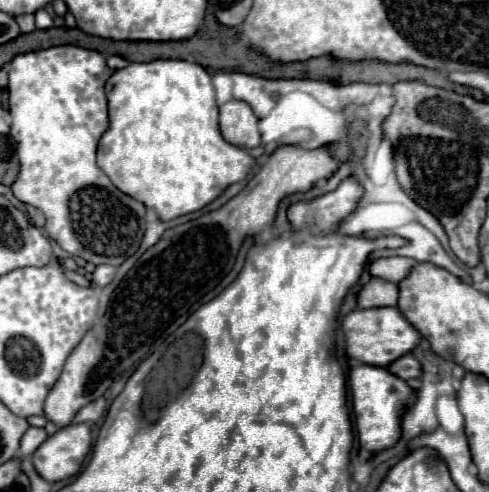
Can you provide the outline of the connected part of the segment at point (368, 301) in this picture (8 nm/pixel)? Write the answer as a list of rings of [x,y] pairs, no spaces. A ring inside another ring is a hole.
[[[372,278],[358,294],[360,308],[378,308],[378,306],[396,306],[398,304],[398,286],[382,278]]]

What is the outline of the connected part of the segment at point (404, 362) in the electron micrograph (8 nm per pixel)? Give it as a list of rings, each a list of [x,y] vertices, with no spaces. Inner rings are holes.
[[[406,354],[406,356],[398,358],[396,362],[392,362],[388,366],[388,370],[392,374],[398,374],[402,380],[412,380],[412,378],[422,376],[422,366],[420,366],[418,358],[414,358],[414,354]]]

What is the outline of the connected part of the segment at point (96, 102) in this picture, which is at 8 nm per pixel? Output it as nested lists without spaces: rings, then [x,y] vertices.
[[[54,46],[48,50],[28,52],[16,56],[8,64],[12,136],[16,140],[16,154],[20,160],[20,174],[12,184],[12,192],[24,204],[44,212],[44,228],[52,240],[56,240],[66,252],[96,266],[120,266],[126,258],[136,254],[146,230],[146,206],[120,192],[96,164],[96,146],[108,128],[104,82],[110,74],[112,70],[106,66],[100,52],[80,46]]]

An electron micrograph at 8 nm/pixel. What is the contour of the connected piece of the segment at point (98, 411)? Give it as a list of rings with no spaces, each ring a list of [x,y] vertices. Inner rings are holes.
[[[98,398],[90,404],[86,404],[74,418],[74,422],[98,422],[102,416],[104,416],[104,410],[106,410],[106,398]]]

